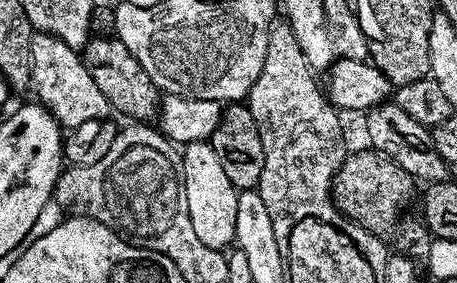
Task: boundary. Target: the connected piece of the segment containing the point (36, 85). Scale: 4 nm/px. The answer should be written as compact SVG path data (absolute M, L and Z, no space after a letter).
M35 31L31 36L31 85L39 103L54 115L61 127L72 129L83 122L107 119L111 106L88 74L79 53L54 35Z

